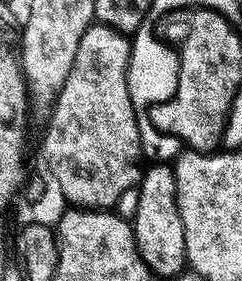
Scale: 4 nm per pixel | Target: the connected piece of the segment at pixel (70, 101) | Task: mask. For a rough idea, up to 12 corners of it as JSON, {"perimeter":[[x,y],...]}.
{"perimeter":[[93,23],[48,113],[67,205],[110,210],[140,179],[129,35]]}

